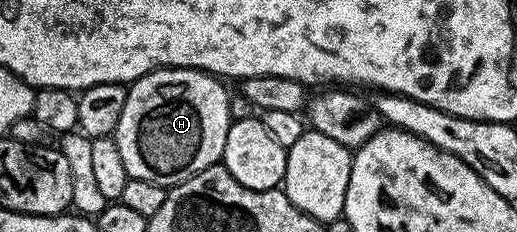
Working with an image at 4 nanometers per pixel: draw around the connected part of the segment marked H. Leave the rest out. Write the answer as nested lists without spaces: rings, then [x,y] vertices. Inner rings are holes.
[[[154,68],[146,76],[132,81],[128,85],[127,103],[123,105],[123,114],[115,139],[123,166],[127,166],[129,179],[143,178],[143,182],[155,182],[172,186],[181,184],[187,178],[207,170],[224,157],[227,130],[230,126],[229,98],[230,89],[224,88],[218,77],[203,72],[199,68]]]

